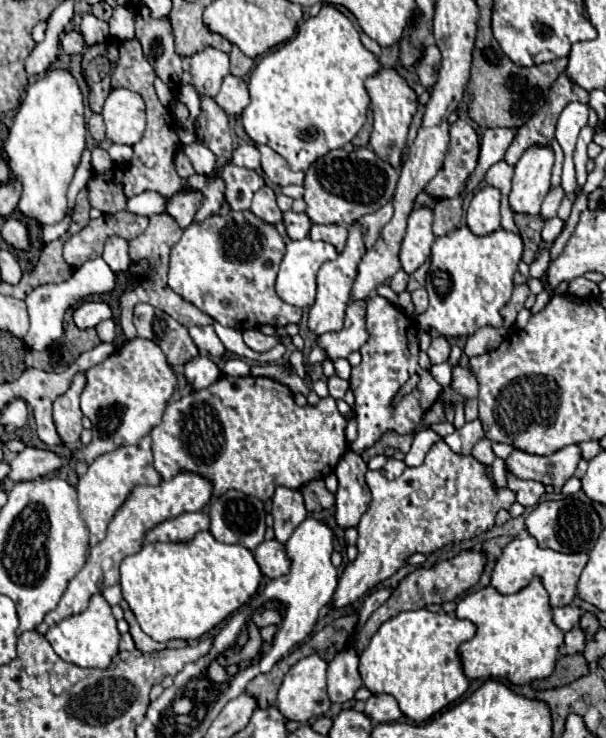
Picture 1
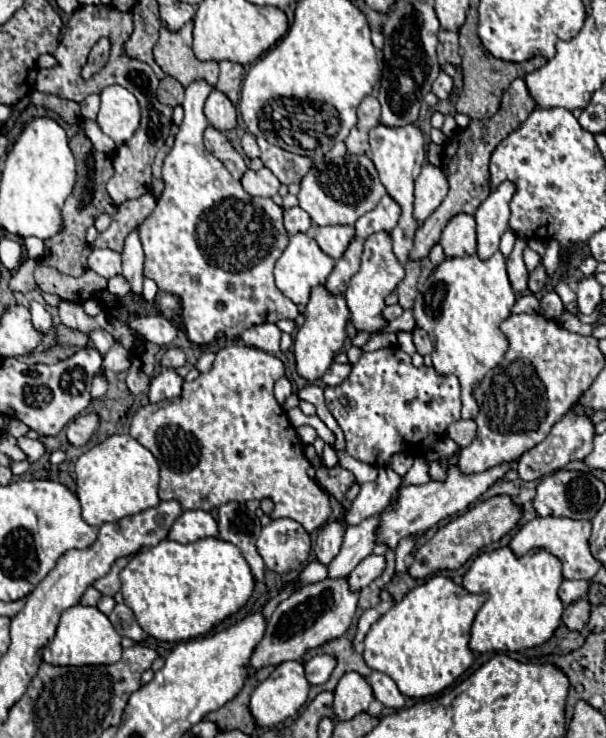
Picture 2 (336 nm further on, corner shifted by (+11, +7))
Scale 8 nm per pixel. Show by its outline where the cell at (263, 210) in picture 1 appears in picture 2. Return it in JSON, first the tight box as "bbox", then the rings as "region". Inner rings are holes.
{"bbox":[241,168,281,196],"region":[[[261,168],[257,172],[247,170],[241,178],[241,184],[251,196],[275,196],[281,186],[269,168]]]}

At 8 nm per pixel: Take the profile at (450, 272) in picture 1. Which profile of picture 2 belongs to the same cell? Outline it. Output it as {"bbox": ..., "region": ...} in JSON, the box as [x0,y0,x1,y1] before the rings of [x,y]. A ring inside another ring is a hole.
{"bbox":[413,250,515,418],"region":[[[497,250],[489,260],[481,260],[477,254],[461,256],[461,258],[445,258],[419,286],[419,292],[423,296],[421,306],[413,308],[413,316],[417,322],[417,328],[423,328],[431,342],[433,342],[433,368],[439,374],[455,374],[461,382],[461,402],[463,418],[475,418],[477,416],[477,402],[471,396],[471,388],[493,368],[503,360],[503,354],[507,350],[505,334],[499,330],[499,324],[511,314],[511,306],[515,304],[515,290],[509,284],[507,270],[505,270],[505,258]]]}

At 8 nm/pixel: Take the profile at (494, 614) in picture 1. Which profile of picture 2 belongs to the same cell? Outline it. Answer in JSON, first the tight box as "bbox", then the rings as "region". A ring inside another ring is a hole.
{"bbox":[461,548,563,654],"region":[[[499,548],[493,552],[479,554],[473,560],[469,572],[463,576],[461,586],[471,594],[487,594],[489,600],[481,606],[481,610],[475,616],[469,648],[473,652],[483,654],[483,652],[519,652],[519,650],[527,650],[527,648],[545,644],[561,622],[563,604],[557,596],[561,582],[563,582],[561,562],[555,556],[549,556],[549,552],[545,552],[545,550],[531,550],[523,558],[517,558],[509,548]]]}

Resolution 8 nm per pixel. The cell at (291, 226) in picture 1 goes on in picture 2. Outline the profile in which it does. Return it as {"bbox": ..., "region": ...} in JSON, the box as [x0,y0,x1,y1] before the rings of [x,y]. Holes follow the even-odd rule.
{"bbox":[285,206,311,236],"region":[[[299,206],[295,208],[287,208],[285,210],[285,230],[293,236],[293,234],[299,234],[299,232],[307,232],[307,228],[311,226],[311,218],[305,210],[301,210]]]}

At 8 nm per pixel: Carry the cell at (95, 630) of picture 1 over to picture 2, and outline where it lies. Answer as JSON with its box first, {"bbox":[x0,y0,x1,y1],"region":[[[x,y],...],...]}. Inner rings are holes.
{"bbox":[43,606,121,666],"region":[[[71,606],[61,614],[55,638],[45,646],[43,660],[55,666],[87,666],[87,664],[113,664],[121,658],[121,636],[109,618],[95,606]]]}

